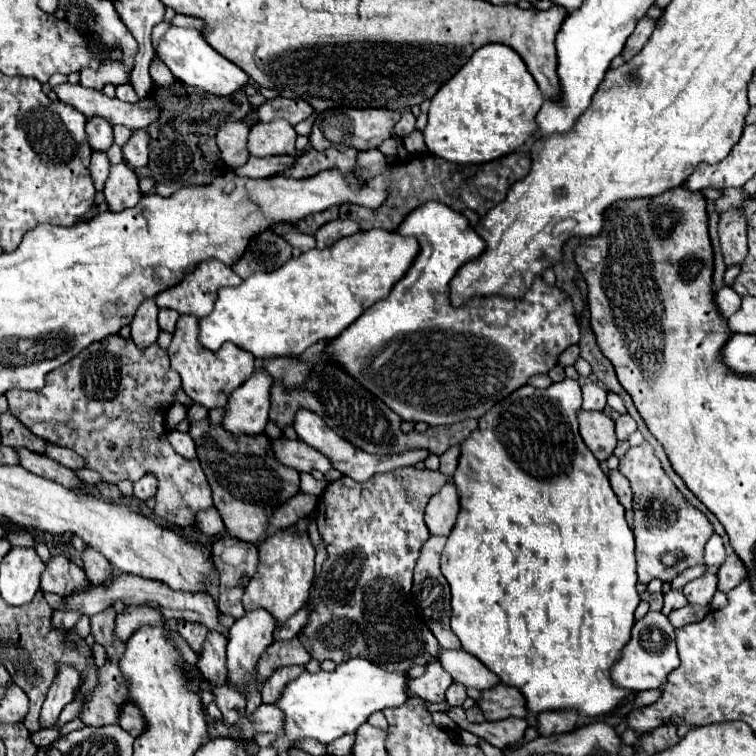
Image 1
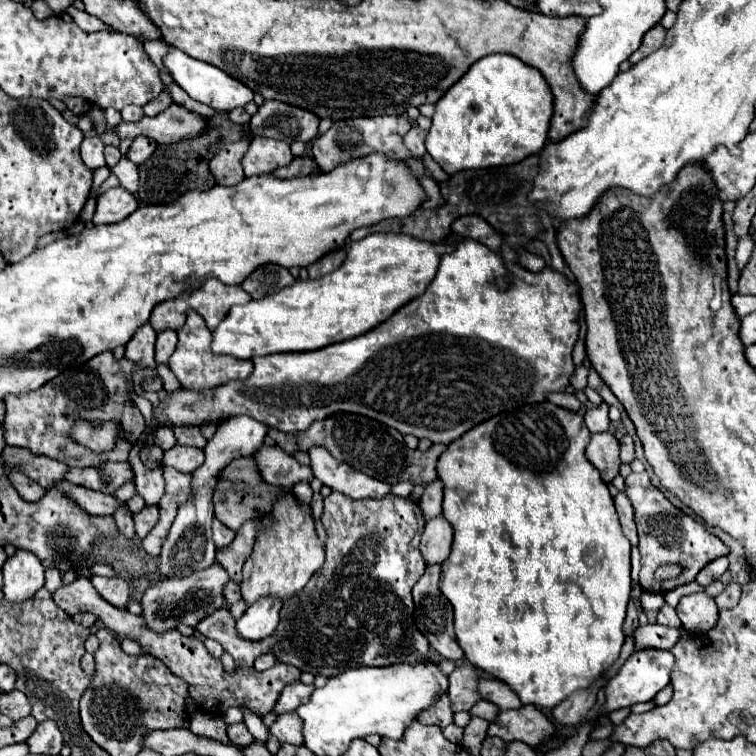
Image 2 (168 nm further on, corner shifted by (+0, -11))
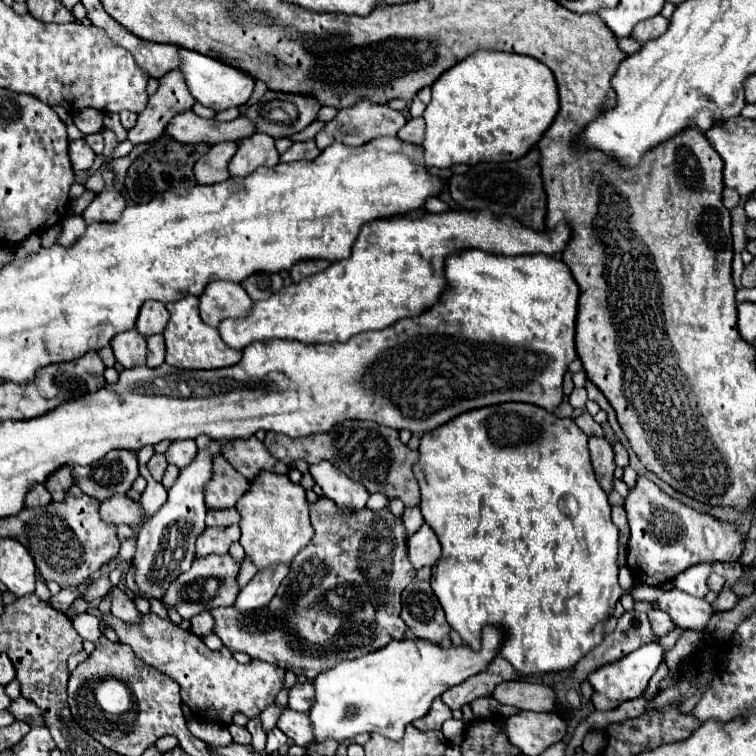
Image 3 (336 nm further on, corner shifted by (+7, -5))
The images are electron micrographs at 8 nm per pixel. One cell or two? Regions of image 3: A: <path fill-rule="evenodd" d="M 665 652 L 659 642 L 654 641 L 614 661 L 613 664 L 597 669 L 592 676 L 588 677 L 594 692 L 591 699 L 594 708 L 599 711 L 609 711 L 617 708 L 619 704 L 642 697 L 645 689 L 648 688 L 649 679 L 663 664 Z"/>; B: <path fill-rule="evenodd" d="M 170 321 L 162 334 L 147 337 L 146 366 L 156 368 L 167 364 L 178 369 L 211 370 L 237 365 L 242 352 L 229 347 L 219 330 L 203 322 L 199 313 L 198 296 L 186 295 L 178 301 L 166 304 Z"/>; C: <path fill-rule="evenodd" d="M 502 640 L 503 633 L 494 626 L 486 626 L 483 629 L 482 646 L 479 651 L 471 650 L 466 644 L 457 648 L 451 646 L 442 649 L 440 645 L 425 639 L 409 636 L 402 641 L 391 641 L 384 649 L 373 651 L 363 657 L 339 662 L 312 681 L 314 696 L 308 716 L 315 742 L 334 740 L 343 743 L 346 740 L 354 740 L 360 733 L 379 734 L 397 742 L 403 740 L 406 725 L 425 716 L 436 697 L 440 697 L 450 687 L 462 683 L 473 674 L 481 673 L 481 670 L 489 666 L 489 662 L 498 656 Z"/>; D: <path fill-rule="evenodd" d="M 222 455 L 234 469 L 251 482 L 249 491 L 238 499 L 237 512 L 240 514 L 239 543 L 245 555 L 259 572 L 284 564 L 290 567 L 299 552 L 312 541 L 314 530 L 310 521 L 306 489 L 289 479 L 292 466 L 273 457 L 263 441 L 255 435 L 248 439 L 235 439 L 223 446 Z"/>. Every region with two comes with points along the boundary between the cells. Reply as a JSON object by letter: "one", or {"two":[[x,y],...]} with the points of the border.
{"A":"one","B":{"two":[[162,333],[165,341],[165,363]]},"C":"one","D":{"two":[[287,474],[261,470],[250,481]]}}

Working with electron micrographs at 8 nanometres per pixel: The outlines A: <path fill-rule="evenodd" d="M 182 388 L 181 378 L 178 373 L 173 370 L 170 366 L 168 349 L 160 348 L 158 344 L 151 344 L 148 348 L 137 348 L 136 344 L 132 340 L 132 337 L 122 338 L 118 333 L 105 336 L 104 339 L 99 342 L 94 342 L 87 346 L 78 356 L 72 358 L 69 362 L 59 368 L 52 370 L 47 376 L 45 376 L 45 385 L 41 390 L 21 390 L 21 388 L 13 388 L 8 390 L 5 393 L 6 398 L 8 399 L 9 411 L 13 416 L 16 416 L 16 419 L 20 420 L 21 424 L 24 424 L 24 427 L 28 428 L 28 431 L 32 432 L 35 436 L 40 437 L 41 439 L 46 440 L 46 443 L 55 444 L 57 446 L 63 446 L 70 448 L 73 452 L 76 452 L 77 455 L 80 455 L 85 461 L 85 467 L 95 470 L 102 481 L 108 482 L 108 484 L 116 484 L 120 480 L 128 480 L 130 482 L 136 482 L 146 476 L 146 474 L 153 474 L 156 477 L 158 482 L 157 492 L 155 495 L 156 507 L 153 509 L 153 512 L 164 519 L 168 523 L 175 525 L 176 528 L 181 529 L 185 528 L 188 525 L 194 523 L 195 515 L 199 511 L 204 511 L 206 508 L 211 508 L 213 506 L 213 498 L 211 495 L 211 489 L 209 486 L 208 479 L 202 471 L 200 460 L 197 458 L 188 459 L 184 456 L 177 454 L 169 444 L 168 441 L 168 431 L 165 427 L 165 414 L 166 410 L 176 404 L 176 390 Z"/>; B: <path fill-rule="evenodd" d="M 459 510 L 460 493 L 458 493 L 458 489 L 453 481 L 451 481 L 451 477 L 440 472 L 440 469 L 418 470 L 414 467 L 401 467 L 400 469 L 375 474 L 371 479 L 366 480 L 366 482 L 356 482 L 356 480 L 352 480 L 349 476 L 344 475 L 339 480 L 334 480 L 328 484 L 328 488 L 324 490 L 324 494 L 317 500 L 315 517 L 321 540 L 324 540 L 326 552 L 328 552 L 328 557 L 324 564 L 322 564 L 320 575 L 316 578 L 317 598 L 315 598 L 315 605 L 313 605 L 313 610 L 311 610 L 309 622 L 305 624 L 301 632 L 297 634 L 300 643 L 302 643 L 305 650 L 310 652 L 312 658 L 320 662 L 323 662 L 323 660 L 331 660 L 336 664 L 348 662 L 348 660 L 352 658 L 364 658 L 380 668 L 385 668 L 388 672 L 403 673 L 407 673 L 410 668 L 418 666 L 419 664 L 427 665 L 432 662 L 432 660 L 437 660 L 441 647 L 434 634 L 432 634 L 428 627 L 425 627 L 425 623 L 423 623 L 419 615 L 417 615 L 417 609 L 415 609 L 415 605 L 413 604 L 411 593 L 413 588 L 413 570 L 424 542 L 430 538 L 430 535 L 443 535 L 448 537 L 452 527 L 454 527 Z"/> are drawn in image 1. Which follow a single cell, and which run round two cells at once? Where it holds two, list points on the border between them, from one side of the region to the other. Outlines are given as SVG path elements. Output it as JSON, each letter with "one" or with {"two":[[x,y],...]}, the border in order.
{"A":"one","B":{"two":[[450,481],[427,502],[424,508],[424,521],[430,534]]}}

